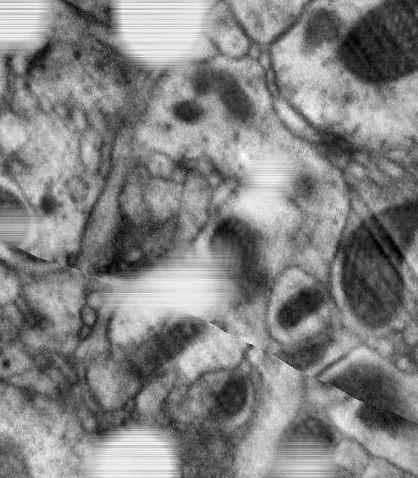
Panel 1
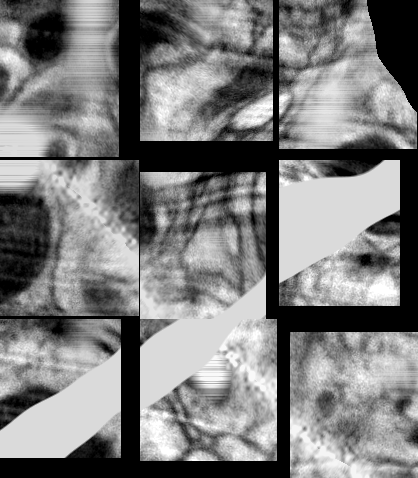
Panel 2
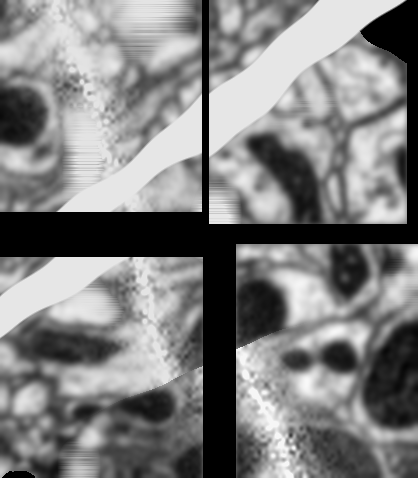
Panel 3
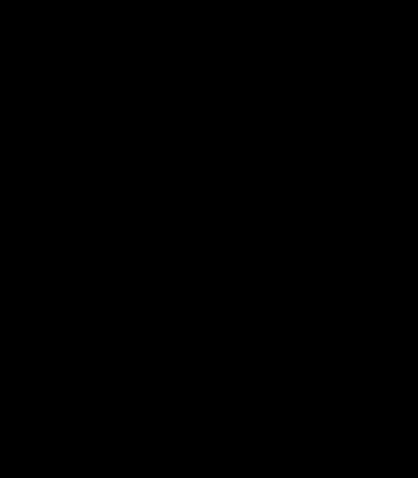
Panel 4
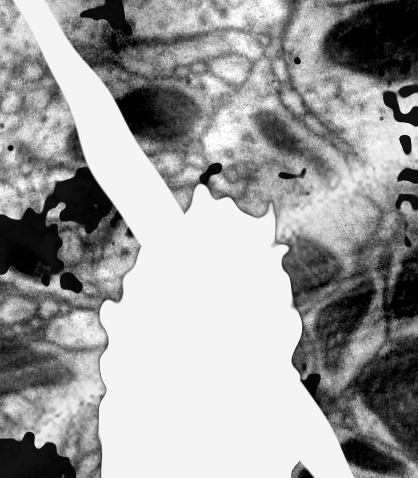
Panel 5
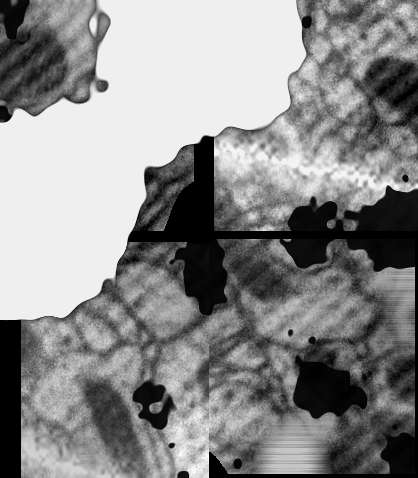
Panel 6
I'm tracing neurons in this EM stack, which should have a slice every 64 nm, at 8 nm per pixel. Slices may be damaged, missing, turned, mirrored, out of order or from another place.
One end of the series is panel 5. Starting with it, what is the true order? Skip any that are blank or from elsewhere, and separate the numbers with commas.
5, 6, 3, 2, 1

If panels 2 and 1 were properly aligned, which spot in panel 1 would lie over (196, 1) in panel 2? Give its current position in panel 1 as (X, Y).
(180, 443)

